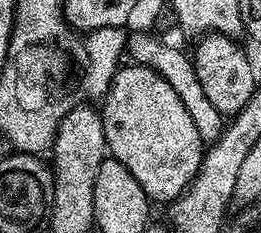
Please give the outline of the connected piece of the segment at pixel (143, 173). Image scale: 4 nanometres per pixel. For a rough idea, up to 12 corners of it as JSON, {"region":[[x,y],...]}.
{"region":[[124,64],[101,116],[152,202],[199,174],[205,143],[157,71]]}

